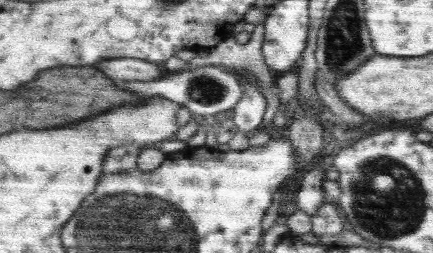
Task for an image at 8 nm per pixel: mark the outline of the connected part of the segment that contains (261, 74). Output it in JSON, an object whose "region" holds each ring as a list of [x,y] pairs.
{"region":[[[258,23],[254,32],[251,34],[250,40],[246,44],[238,44],[233,37],[230,37],[227,41],[222,41],[220,44],[215,45],[209,49],[209,54],[205,57],[196,56],[188,61],[188,69],[204,67],[208,65],[225,66],[226,69],[240,72],[240,71],[252,71],[256,78],[261,81],[261,86],[264,90],[264,97],[266,97],[266,109],[264,109],[264,117],[262,117],[263,126],[269,126],[273,123],[273,118],[276,112],[280,108],[281,102],[277,95],[274,95],[272,91],[272,84],[276,81],[279,73],[266,65],[264,57],[262,55],[262,44],[264,34],[264,23]]]}

